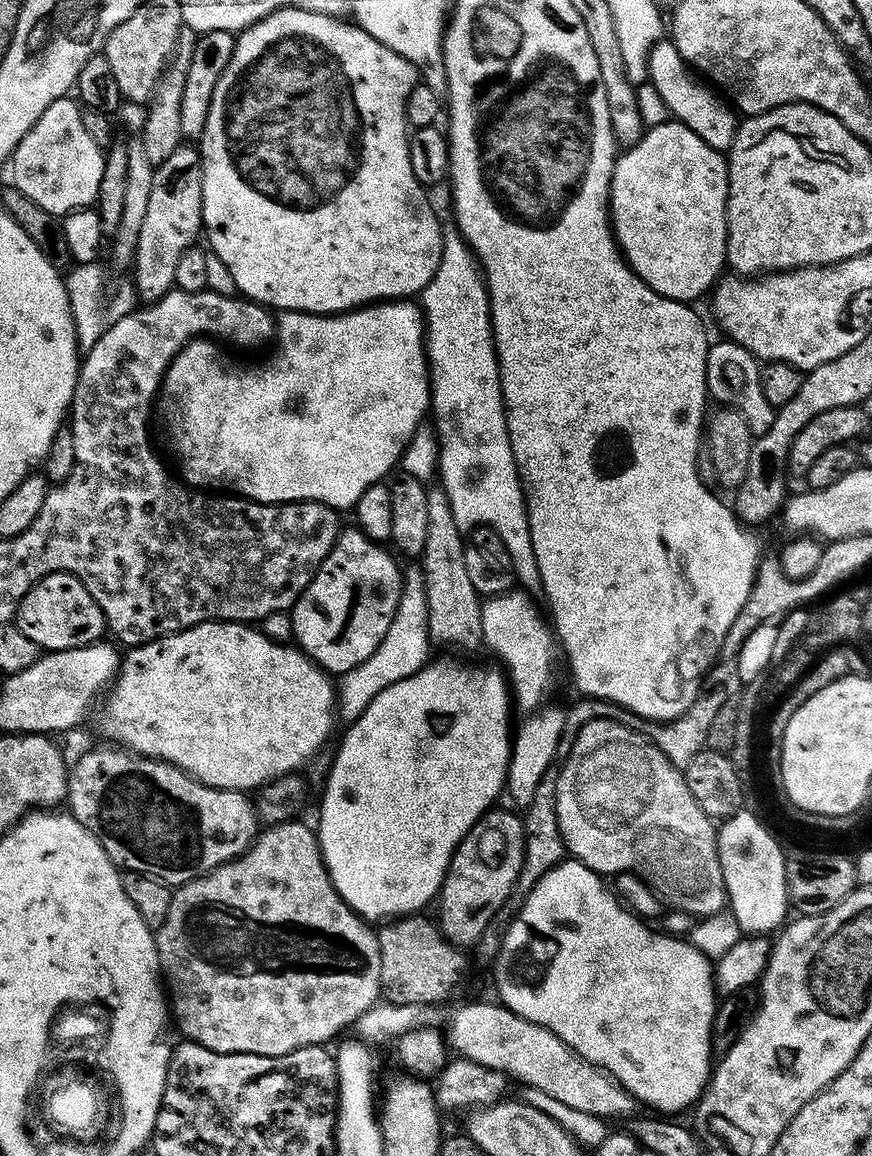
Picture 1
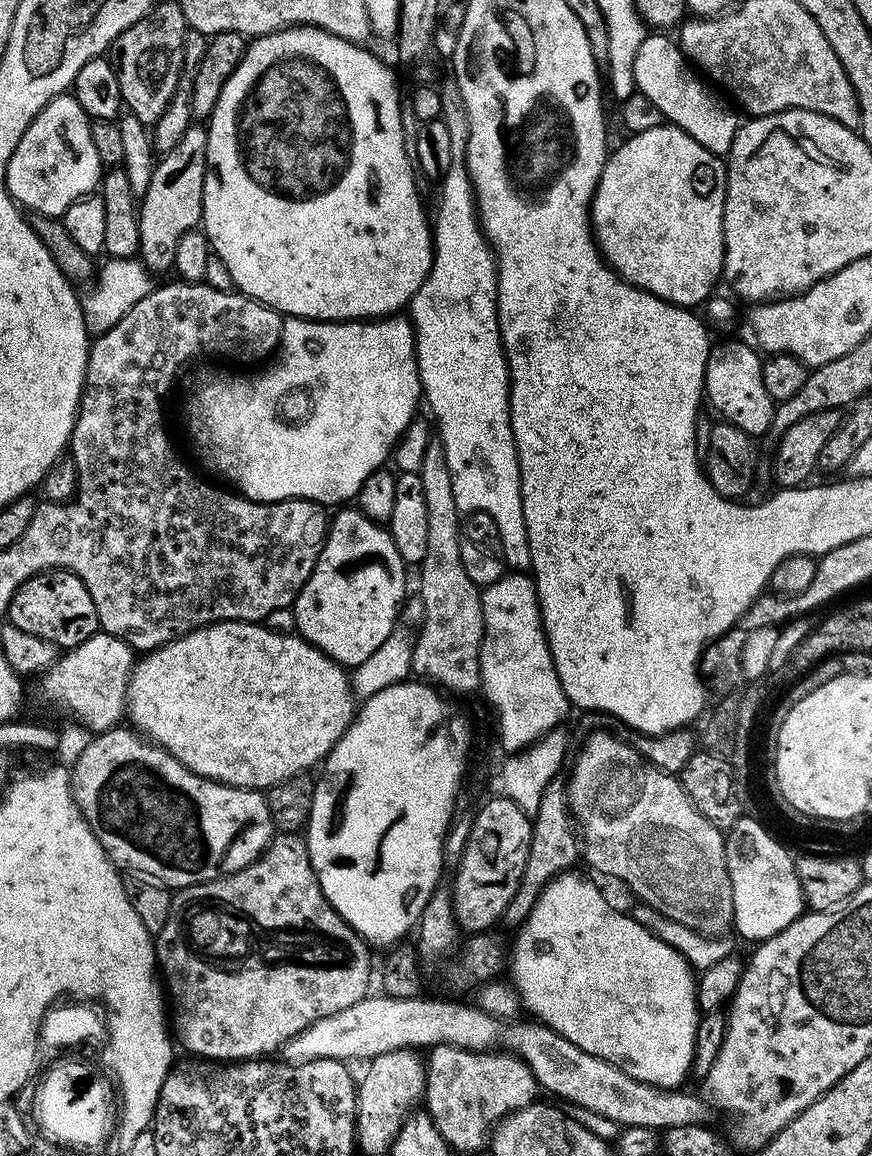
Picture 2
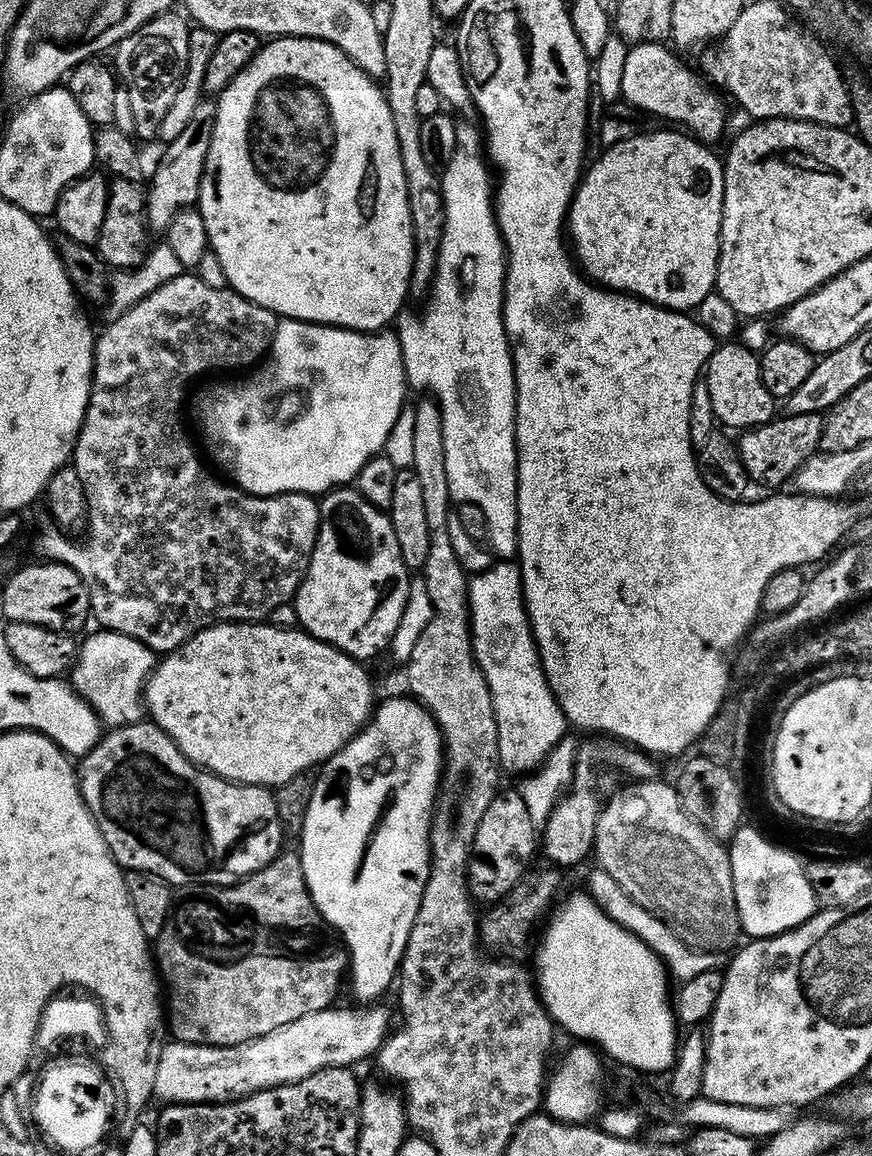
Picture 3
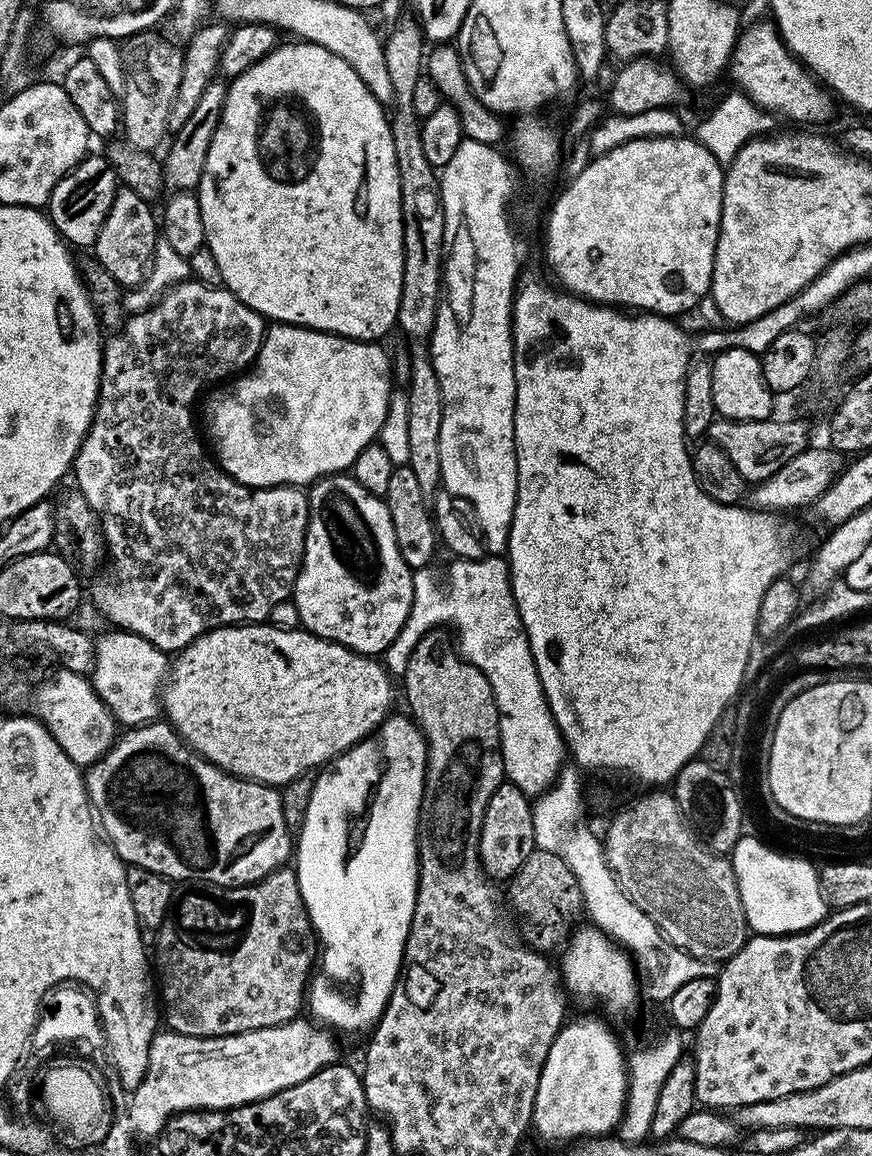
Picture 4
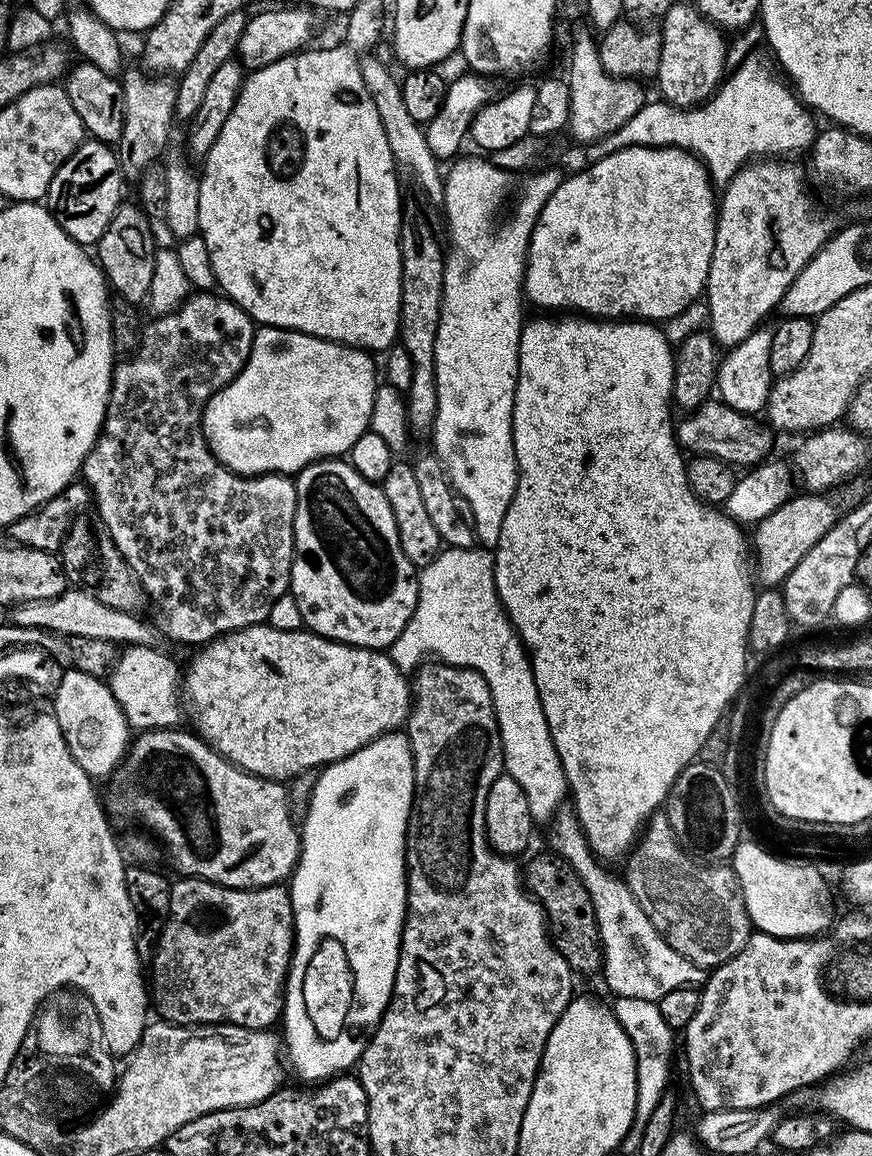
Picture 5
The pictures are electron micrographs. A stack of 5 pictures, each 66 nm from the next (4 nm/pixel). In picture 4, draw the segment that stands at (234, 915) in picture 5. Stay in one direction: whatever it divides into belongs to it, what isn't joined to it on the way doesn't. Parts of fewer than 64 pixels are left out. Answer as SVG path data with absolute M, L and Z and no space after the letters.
M285 866L277 872L271 872L256 884L243 884L241 888L218 888L215 886L192 886L189 892L177 891L168 905L168 913L157 932L154 941L154 972L158 977L158 1000L162 1005L162 1020L171 1031L187 1036L229 1036L242 1034L250 1030L273 1028L279 1024L286 1024L301 1015L306 1004L306 989L310 973L314 968L314 961L318 956L318 941L312 931L312 923L308 911L300 897L300 887L295 871Z

